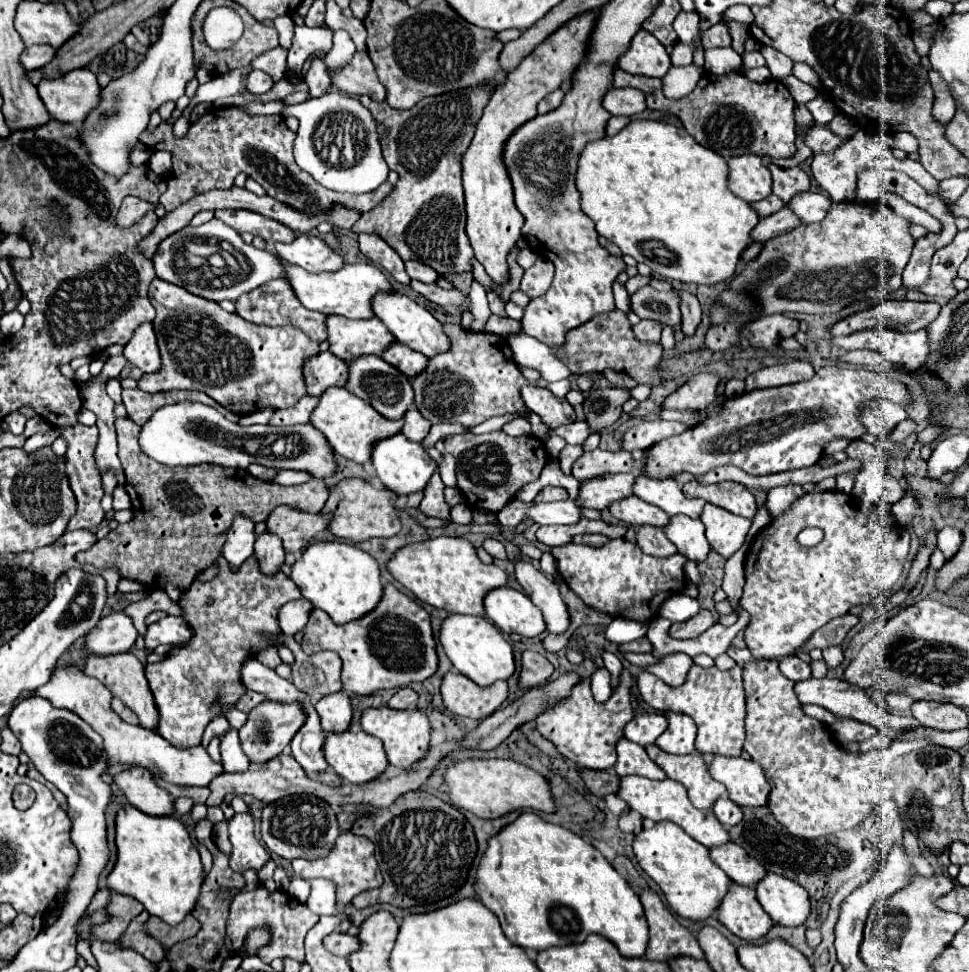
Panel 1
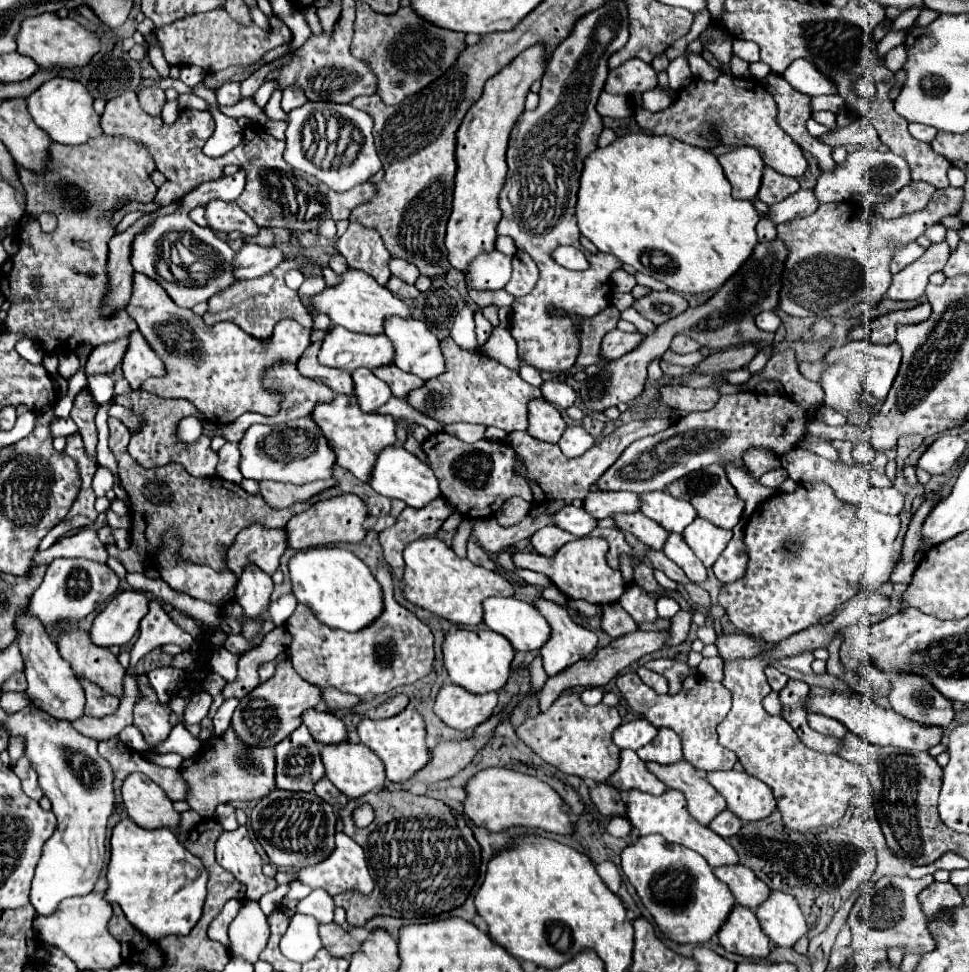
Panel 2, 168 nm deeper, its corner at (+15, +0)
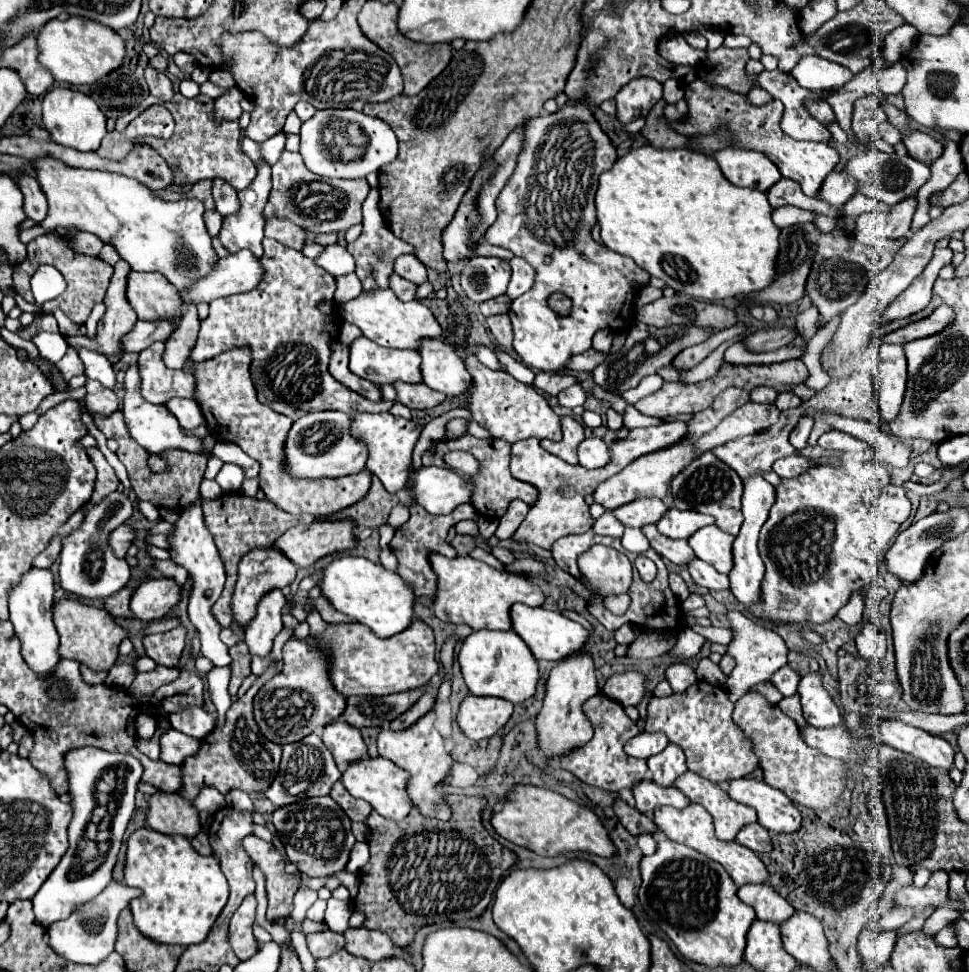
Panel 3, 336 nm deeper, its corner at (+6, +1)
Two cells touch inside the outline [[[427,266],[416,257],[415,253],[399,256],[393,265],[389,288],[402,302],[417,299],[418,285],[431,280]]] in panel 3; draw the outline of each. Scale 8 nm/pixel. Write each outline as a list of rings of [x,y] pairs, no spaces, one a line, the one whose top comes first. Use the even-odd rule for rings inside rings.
[[[415,253],[399,256],[393,265],[393,272],[399,274],[402,278],[413,282],[413,284],[420,285],[423,282],[431,280],[427,266],[416,257]]]
[[[393,272],[390,276],[389,288],[392,289],[394,294],[398,295],[398,298],[401,299],[402,302],[417,299],[418,285],[402,278],[399,274],[396,274],[396,272]]]

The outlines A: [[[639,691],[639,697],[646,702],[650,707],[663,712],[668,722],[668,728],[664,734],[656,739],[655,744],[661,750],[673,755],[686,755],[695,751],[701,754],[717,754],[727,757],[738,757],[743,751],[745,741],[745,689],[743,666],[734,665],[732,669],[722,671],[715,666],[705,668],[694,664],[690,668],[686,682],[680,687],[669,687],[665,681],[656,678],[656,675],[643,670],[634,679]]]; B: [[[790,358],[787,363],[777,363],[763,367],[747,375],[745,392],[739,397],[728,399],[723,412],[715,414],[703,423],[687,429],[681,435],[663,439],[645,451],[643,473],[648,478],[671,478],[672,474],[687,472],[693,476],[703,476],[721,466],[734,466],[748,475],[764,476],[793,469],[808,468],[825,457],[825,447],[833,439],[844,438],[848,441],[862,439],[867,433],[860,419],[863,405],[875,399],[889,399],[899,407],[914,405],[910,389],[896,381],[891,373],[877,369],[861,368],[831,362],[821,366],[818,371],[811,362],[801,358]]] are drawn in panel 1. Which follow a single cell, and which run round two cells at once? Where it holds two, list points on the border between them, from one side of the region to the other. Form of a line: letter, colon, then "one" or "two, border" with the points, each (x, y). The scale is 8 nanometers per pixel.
A: two, border (663, 712), (678, 711), (690, 717), (696, 728), (696, 750)
B: two, border (815, 371), (805, 380), (745, 392)

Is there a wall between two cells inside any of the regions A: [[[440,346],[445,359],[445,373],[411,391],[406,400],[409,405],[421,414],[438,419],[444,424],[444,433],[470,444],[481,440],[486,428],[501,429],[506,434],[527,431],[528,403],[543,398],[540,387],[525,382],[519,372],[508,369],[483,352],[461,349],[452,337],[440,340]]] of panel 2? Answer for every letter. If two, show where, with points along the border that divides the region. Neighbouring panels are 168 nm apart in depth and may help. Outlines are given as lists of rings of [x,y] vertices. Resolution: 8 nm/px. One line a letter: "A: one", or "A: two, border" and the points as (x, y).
A: two, border (444, 424), (464, 421), (481, 424), (485, 428)

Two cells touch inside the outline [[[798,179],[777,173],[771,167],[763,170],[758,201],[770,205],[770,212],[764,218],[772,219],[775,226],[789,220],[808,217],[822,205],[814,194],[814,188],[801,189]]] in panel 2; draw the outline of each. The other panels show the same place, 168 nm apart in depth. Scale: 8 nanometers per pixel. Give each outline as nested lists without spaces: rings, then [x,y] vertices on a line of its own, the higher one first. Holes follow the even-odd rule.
[[[766,166],[756,198],[766,205],[773,206],[773,204],[780,203],[799,191],[799,185],[798,179],[781,175],[771,167]]]
[[[800,188],[799,191],[784,199],[784,201],[770,206],[770,212],[764,215],[764,218],[772,219],[775,226],[778,226],[789,220],[808,217],[808,215],[817,211],[821,205],[821,201],[814,194],[814,188]]]

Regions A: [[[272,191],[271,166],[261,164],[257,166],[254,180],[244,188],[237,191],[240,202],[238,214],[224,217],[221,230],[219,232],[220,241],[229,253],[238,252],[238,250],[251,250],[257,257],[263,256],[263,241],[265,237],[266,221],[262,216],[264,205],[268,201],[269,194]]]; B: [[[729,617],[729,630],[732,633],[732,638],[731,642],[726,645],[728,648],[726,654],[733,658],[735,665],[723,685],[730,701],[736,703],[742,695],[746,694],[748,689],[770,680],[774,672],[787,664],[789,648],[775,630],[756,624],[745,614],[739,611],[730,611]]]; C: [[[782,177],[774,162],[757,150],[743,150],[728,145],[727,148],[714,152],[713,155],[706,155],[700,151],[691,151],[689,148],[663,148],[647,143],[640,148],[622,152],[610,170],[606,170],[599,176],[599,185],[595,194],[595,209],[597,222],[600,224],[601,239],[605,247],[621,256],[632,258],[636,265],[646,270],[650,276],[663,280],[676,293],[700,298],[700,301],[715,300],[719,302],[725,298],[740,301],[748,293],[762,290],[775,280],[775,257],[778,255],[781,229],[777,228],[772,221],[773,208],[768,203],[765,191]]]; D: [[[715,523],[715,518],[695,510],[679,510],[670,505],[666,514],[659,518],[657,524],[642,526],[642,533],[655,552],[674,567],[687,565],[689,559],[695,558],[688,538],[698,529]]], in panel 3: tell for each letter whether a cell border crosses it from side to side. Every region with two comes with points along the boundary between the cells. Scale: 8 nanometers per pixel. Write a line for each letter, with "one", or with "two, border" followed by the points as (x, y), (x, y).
A: one
B: one
C: two, border (713, 155), (713, 159), (721, 173), (733, 185), (764, 192)
D: two, border (657, 524), (656, 527), (668, 537), (687, 539)

